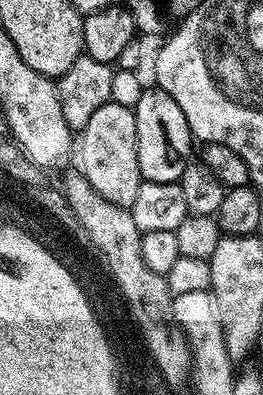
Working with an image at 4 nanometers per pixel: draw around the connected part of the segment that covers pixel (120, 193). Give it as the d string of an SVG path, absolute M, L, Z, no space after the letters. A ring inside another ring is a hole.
M111 102L100 106L88 126L84 126L76 140L76 164L82 171L85 183L100 198L112 202L117 208L131 209L143 184L138 161L138 143L136 142L136 118L129 103Z

